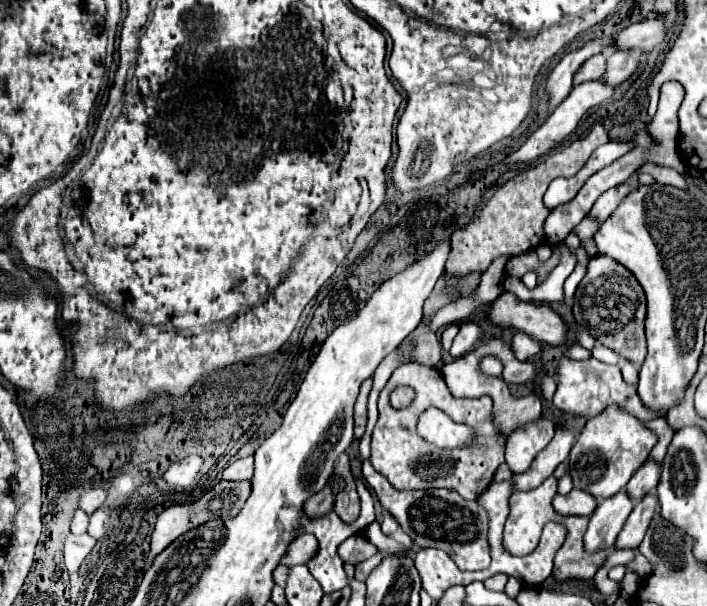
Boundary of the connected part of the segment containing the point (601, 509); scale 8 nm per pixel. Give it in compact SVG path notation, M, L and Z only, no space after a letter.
M625 490L617 492L617 496L609 496L609 500L599 500L585 532L585 546L589 548L589 552L615 544L631 510L633 498Z

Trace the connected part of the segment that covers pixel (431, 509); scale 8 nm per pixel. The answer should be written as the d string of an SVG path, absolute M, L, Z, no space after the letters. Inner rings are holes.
M369 458L363 464L363 476L375 490L381 506L397 518L417 546L449 552L461 570L483 570L489 566L489 512L477 500L465 500L455 490L397 490L373 468Z

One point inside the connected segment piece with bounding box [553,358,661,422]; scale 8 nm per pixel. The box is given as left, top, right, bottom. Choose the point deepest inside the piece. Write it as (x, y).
(586, 387)

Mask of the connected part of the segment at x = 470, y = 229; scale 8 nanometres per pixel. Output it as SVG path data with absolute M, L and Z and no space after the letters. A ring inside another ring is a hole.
M597 123L589 132L589 136L571 142L567 148L551 154L545 162L539 162L537 166L531 166L523 174L517 174L515 178L497 186L497 190L483 204L479 214L473 216L469 224L465 224L463 228L453 232L451 254L449 254L449 260L445 266L445 274L455 276L455 280L457 280L471 272L485 272L491 266L491 262L499 256L515 258L527 250L535 250L537 246L545 244L547 238L545 238L543 224L551 210L543 204L543 194L545 194L549 182L557 176L563 176L563 178L575 176L585 166L585 162L589 160L593 150L601 144L607 144L609 140L611 140L611 136L607 134L603 124Z

